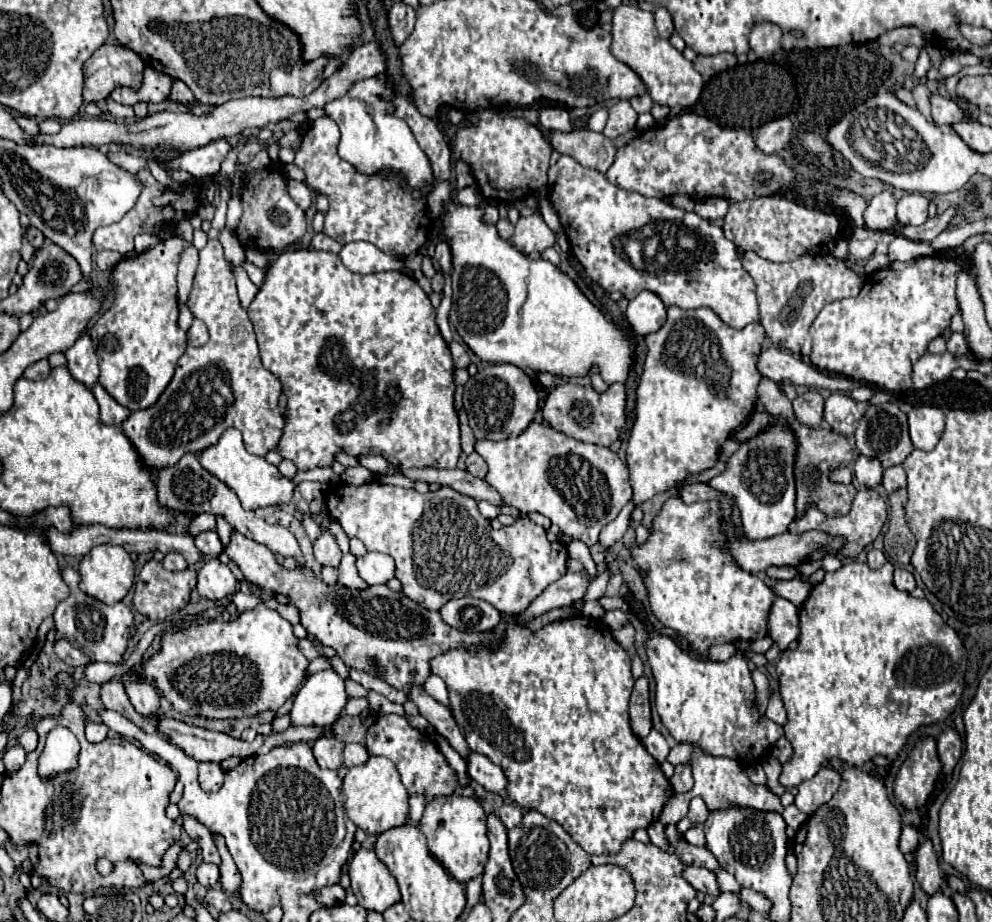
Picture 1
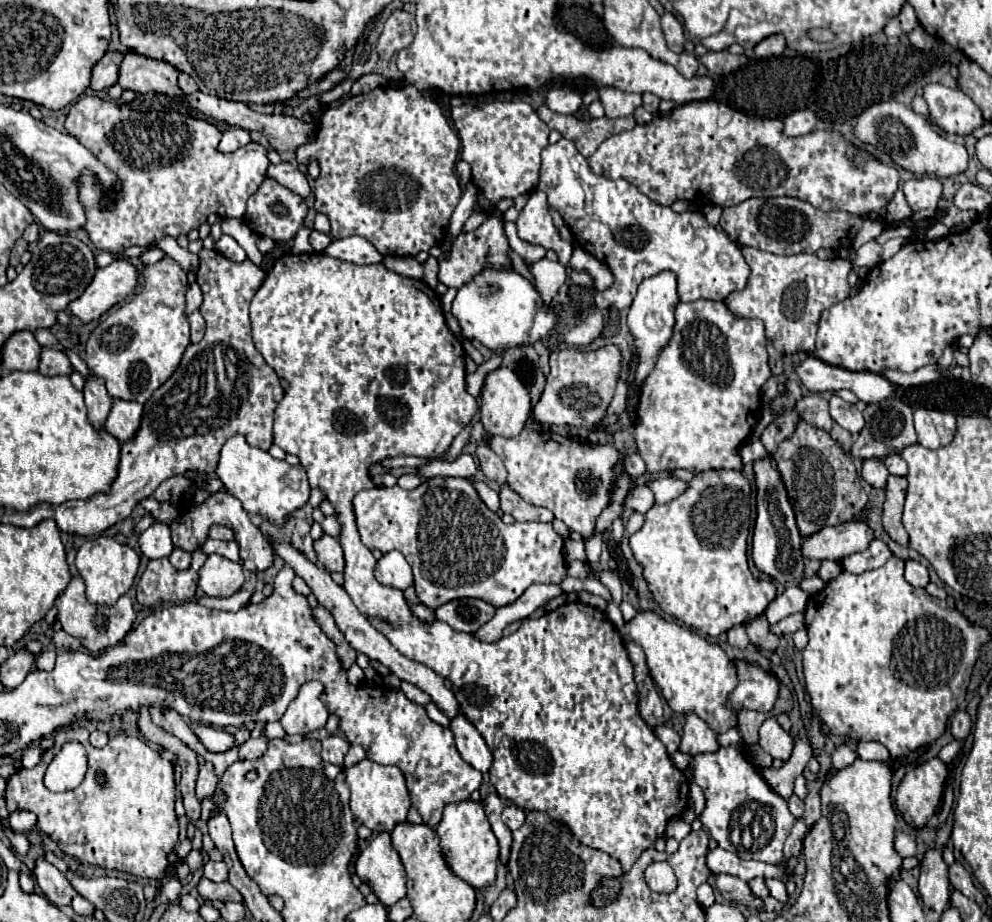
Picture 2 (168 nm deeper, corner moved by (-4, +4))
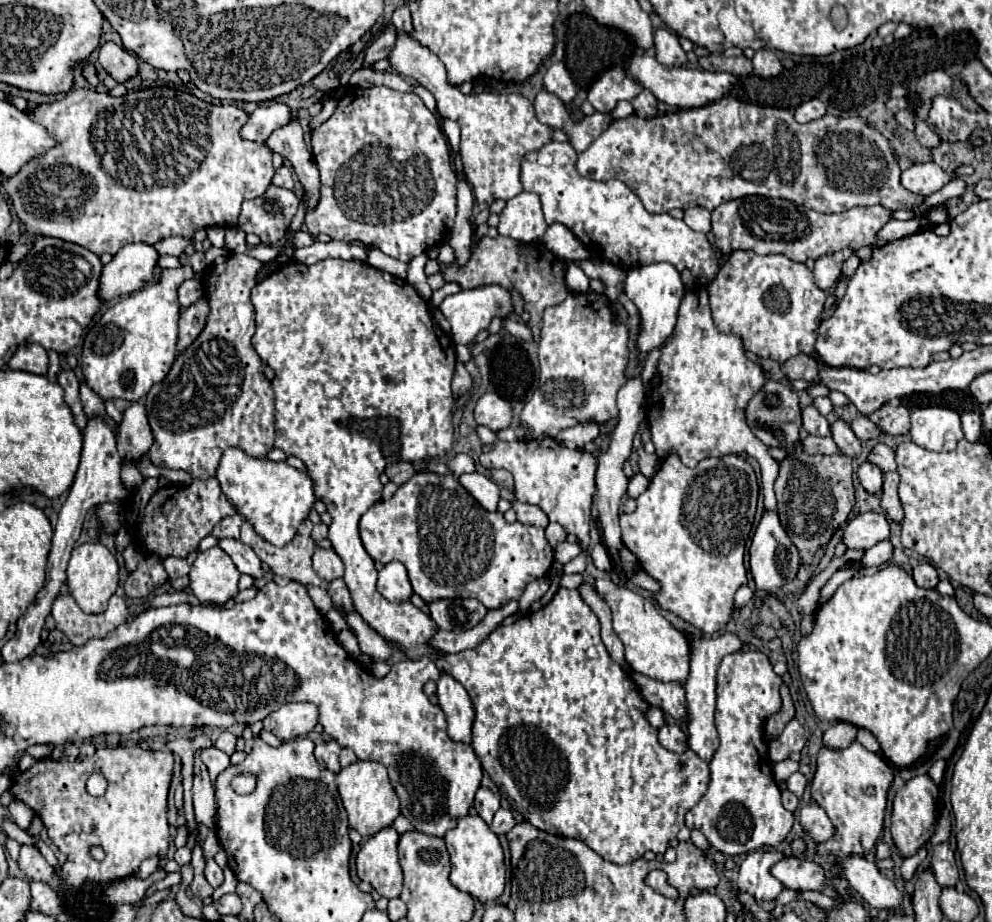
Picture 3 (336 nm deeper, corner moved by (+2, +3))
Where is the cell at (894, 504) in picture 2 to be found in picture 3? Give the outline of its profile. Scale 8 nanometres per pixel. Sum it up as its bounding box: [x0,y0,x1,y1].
[880,473,904,523]

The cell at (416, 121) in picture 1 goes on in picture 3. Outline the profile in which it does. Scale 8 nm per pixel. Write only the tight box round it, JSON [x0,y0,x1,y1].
[306,87,458,263]

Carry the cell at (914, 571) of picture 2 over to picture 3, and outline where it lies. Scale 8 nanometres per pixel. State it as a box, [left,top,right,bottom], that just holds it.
[912,563,938,589]

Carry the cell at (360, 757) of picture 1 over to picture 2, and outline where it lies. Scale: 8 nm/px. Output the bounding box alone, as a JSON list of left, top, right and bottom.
[344,746,366,768]

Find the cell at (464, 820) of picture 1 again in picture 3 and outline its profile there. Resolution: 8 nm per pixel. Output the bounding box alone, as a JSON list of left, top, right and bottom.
[444,815,506,901]

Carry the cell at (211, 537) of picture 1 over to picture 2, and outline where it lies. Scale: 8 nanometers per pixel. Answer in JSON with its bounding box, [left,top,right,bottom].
[208,526,234,540]

